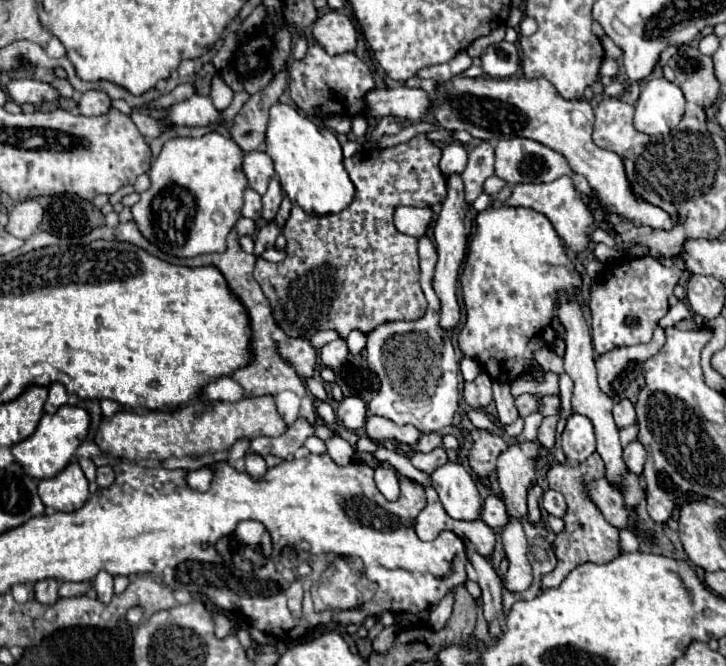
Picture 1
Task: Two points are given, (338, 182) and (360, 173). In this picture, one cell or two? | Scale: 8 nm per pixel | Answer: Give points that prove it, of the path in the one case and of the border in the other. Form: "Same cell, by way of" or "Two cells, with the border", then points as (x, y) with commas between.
Two cells, with the border (292, 204), (297, 204), (303, 208), (303, 211), (316, 216), (337, 214), (346, 209), (352, 203), (355, 186), (345, 169), (344, 158)

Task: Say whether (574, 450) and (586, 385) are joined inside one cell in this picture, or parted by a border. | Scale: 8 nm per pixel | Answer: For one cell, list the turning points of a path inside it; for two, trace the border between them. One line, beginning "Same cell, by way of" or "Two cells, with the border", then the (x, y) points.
Two cells, with the border (573, 412), (585, 415), (585, 417), (588, 417), (591, 420), (591, 423), (593, 423), (594, 432), (596, 435), (596, 452)

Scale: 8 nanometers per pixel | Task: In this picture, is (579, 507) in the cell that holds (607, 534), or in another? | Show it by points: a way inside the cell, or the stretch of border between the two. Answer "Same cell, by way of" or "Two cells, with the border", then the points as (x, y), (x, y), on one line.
Same cell, by way of (608, 533)

